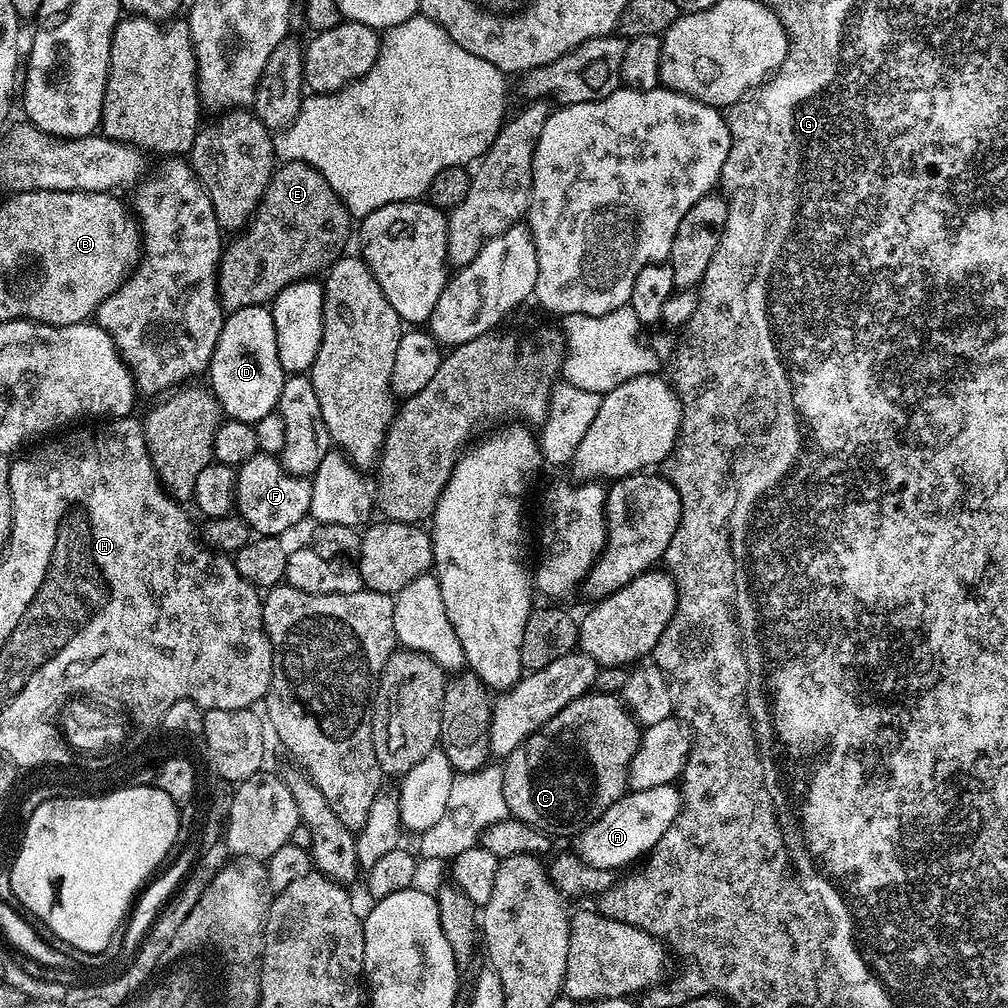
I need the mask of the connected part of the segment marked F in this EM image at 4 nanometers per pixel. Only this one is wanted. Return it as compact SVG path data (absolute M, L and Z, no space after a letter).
M257 451L236 468L235 511L248 524L253 533L261 536L278 536L287 528L309 517L312 483L307 477L289 474L279 459Z

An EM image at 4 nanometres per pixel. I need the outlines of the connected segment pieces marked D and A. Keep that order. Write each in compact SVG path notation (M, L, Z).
M242 306L225 315L206 376L212 379L210 391L221 413L229 420L241 420L254 426L266 418L266 414L277 411L286 373L282 362L278 362L278 338L271 307Z
M676 784L666 786L653 786L650 790L641 792L629 791L606 814L595 817L584 825L575 837L576 855L582 857L590 866L595 868L627 869L636 859L647 857L655 849L659 840L664 838L666 830L680 816L682 807L682 792Z

